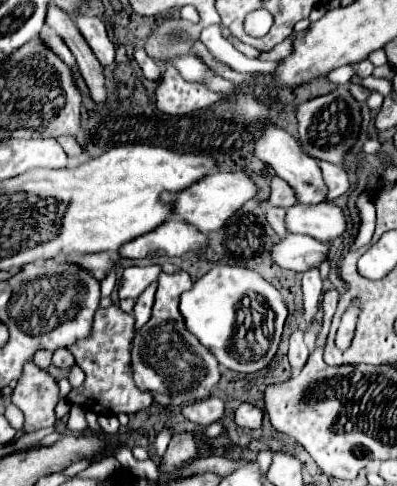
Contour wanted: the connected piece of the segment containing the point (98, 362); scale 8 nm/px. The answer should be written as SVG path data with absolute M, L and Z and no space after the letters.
M111 305L107 309L97 309L93 319L93 331L89 339L79 339L79 343L73 343L71 351L75 357L75 363L85 371L87 379L77 389L71 391L65 401L71 405L81 405L95 413L137 413L153 403L153 397L149 393L143 393L133 383L133 371L131 371L131 341L135 335L135 319L133 315L121 311L117 305Z

